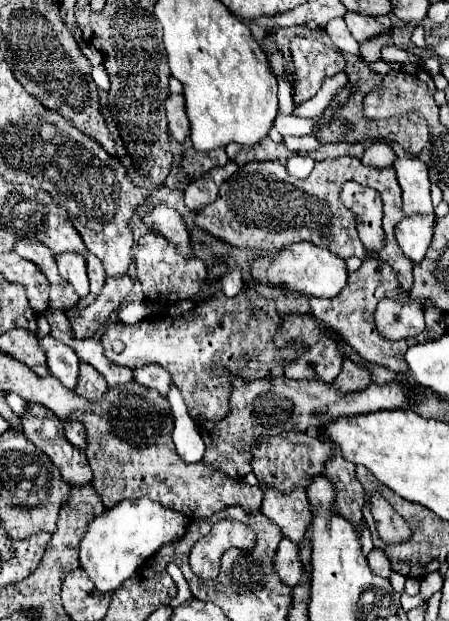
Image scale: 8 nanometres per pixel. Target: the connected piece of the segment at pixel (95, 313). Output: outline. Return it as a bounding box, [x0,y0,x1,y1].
[65,274,135,340]

